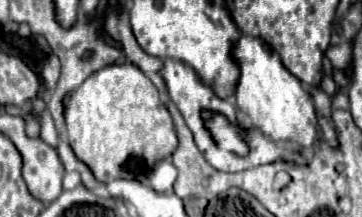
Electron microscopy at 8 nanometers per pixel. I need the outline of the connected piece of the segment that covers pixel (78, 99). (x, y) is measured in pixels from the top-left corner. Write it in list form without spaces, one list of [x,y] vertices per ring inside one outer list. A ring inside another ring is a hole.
[[[128,62],[94,72],[74,90],[74,94],[66,100],[66,128],[74,154],[90,166],[98,182],[112,182],[116,178],[144,182],[152,168],[160,160],[172,156],[178,146],[172,116],[160,98],[160,90],[144,72],[140,72],[140,68]]]

